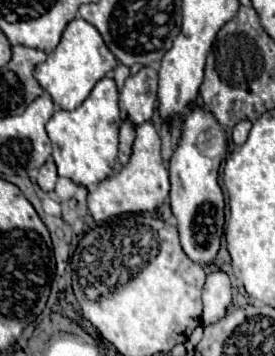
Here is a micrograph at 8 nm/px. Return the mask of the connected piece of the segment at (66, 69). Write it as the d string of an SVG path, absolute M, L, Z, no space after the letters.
M75 18L67 24L63 30L61 42L57 48L47 56L45 62L37 64L33 70L35 80L41 84L45 92L51 94L53 102L63 110L77 108L93 90L93 86L117 64L115 56L107 50L105 42L101 40L101 34L95 26L85 22L83 18Z

